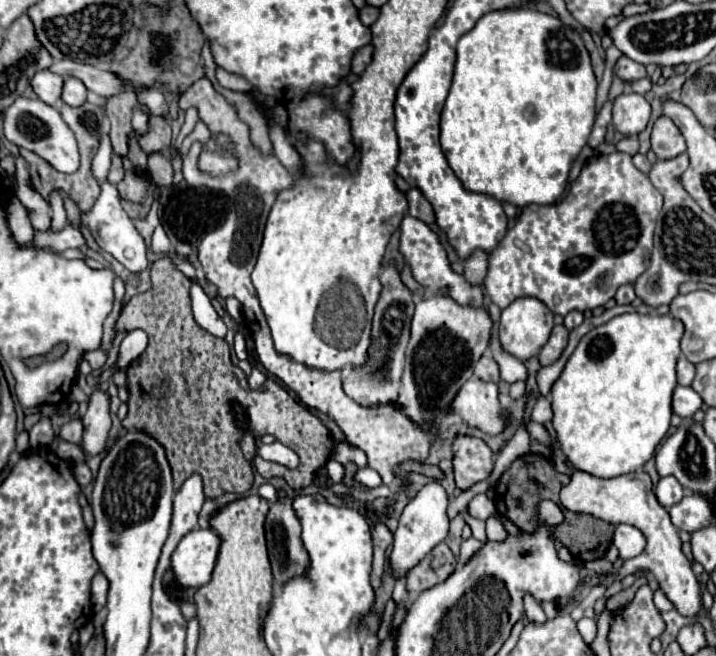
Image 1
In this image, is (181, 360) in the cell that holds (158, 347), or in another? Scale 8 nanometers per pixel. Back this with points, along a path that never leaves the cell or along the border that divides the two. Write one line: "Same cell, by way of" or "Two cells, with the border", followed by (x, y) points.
Same cell, by way of (173, 348)

